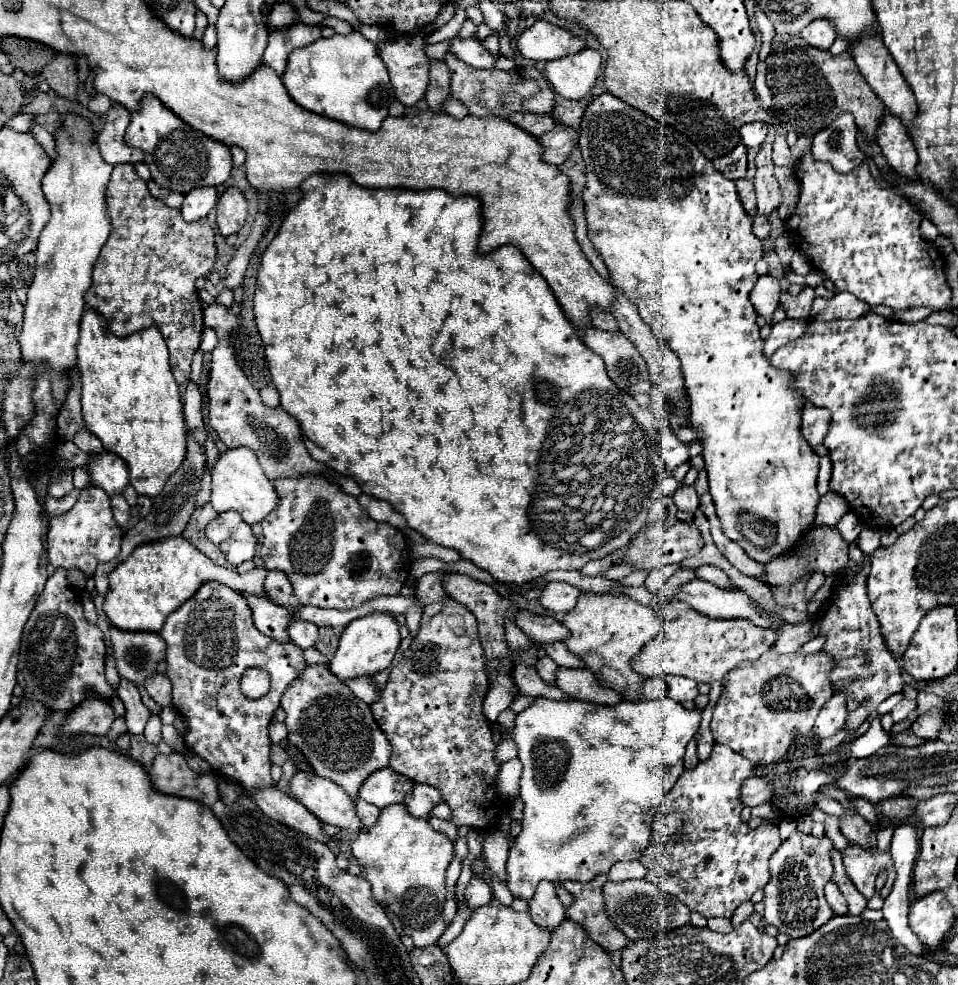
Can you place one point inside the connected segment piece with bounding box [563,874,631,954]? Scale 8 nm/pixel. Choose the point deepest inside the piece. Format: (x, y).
(588, 909)

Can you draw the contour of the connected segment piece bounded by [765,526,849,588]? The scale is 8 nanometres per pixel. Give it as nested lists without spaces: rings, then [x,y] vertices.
[[[813,526],[807,534],[805,540],[801,540],[801,544],[795,548],[795,552],[791,554],[783,554],[779,558],[775,558],[773,562],[765,564],[767,570],[767,582],[773,588],[789,588],[791,584],[795,584],[807,570],[813,572],[821,572],[825,576],[835,576],[835,574],[845,574],[847,564],[849,564],[849,556],[847,556],[847,544],[841,538],[837,528],[829,528],[829,526]]]

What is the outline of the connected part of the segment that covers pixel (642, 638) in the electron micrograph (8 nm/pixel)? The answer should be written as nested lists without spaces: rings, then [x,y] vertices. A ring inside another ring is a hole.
[[[581,592],[581,600],[579,600],[579,604],[577,604],[577,608],[575,610],[571,610],[567,616],[565,616],[565,622],[563,622],[565,626],[567,626],[567,630],[571,632],[569,634],[569,638],[565,640],[565,646],[567,646],[567,650],[571,652],[571,654],[577,654],[579,658],[581,658],[581,662],[585,664],[585,668],[589,668],[595,676],[597,676],[597,680],[601,682],[601,686],[605,686],[605,688],[611,688],[611,690],[615,690],[617,694],[621,694],[623,698],[627,698],[627,700],[637,700],[639,696],[641,696],[641,684],[643,684],[643,676],[641,674],[637,674],[637,672],[633,672],[631,670],[631,656],[635,656],[649,640],[653,640],[657,634],[659,634],[659,630],[661,630],[661,618],[655,614],[655,610],[653,608],[647,608],[647,606],[643,606],[643,604],[639,604],[639,602],[635,602],[633,598],[623,598],[623,596],[599,596],[599,594],[593,594],[593,592]],[[625,682],[625,686],[615,686],[616,683]]]

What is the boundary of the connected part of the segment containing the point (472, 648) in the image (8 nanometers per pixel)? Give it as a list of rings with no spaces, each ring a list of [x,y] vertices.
[[[445,598],[443,602],[423,608],[419,634],[413,638],[401,662],[391,668],[381,698],[371,704],[373,718],[391,744],[389,766],[413,782],[435,786],[441,792],[441,800],[451,808],[449,822],[457,828],[469,826],[479,832],[489,832],[489,828],[503,816],[501,810],[507,806],[505,800],[499,800],[501,792],[497,788],[497,774],[501,764],[495,762],[497,744],[493,742],[489,720],[483,714],[487,688],[485,654],[479,642],[475,616],[463,604]]]

